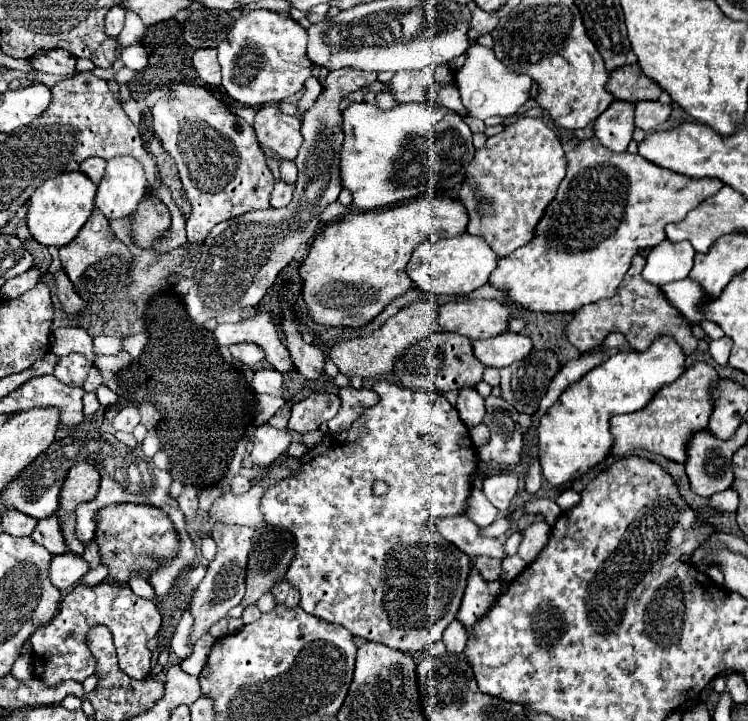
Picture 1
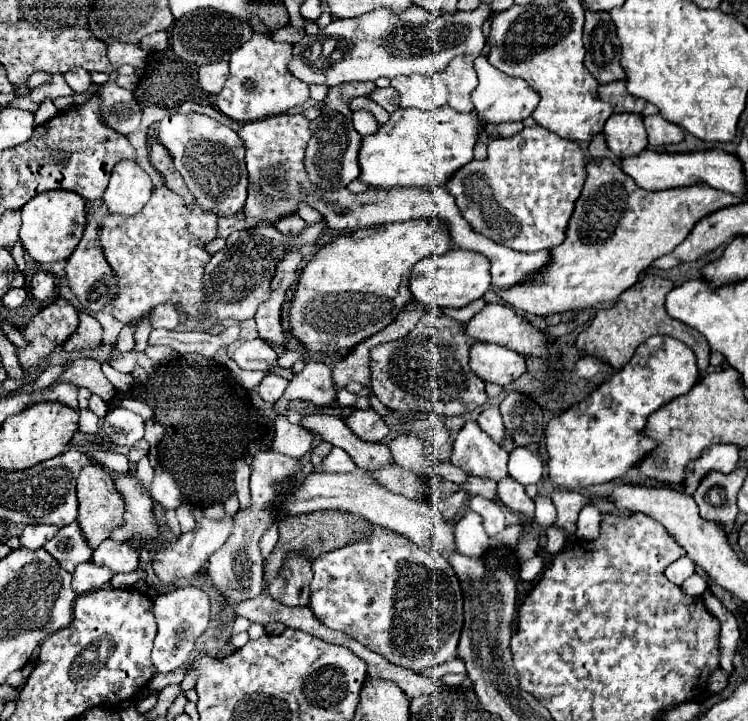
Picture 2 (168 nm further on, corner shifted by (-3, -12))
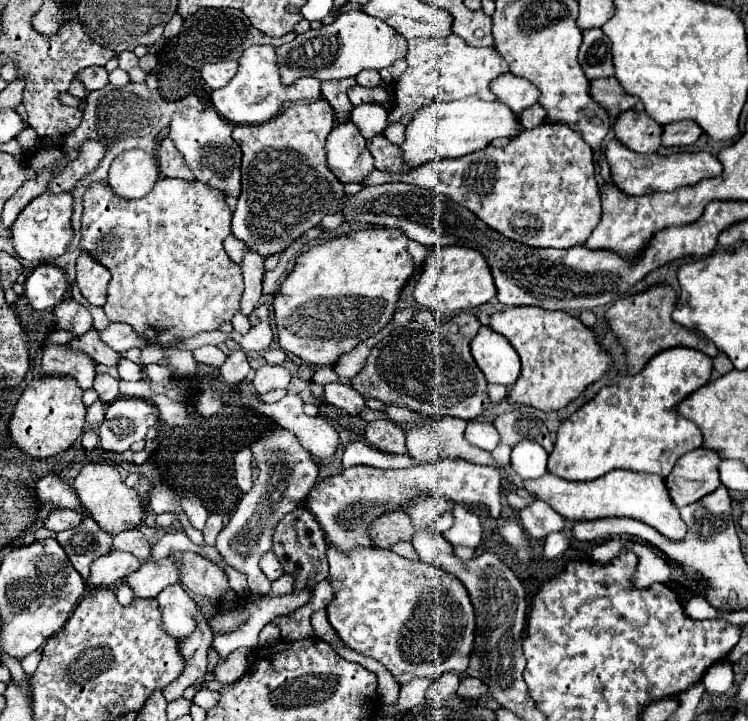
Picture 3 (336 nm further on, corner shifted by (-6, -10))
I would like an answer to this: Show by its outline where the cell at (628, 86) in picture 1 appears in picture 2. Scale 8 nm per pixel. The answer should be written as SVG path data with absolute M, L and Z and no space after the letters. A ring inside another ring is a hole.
M611 82L599 86L599 98L613 106L613 112L635 112L641 114L645 108L645 100L631 96L625 88L625 82Z

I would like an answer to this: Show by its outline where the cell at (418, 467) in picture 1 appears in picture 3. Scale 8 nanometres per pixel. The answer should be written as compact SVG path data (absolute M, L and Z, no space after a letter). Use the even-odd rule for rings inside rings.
M330 546L328 562L328 582L334 590L334 598L326 606L326 612L330 624L348 648L384 664L398 684L410 682L416 676L438 678L444 672L466 672L474 644L474 608L458 578L424 560L408 560L378 546L356 546L350 552Z

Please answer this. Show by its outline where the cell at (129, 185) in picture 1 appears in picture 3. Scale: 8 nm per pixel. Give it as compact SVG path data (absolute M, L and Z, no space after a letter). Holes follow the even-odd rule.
M128 150L114 158L108 174L108 184L112 192L120 198L144 198L156 180L160 170L156 160L144 150Z

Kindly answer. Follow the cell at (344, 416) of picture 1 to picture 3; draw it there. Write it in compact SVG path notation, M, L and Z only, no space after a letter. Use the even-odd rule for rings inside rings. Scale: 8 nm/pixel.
M372 420L372 422L368 422L364 436L374 448L378 448L382 452L406 454L404 430L398 428L398 424L394 424L392 420Z

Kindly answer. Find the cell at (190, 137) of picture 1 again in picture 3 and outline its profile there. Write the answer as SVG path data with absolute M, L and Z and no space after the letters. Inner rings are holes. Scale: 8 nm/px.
M186 108L172 116L170 122L170 138L176 146L176 150L184 156L188 168L194 172L196 180L220 190L226 196L240 196L240 162L242 152L240 146L232 138L234 126L226 122L222 116L218 116L212 108L208 110L194 110Z

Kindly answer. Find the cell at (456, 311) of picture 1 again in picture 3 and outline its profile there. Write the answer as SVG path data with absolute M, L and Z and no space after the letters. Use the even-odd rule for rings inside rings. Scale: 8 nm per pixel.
M510 306L508 310L492 312L488 326L508 338L522 360L522 374L508 392L510 402L530 404L544 412L560 410L570 404L588 384L602 378L612 362L594 340L592 330L566 312Z

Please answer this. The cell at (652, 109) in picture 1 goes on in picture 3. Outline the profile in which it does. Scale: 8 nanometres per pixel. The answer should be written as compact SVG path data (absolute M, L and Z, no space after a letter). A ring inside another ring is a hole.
M690 120L672 122L672 124L662 126L662 146L666 146L666 148L688 146L688 144L694 144L700 134L702 134L702 130L696 122L690 122Z

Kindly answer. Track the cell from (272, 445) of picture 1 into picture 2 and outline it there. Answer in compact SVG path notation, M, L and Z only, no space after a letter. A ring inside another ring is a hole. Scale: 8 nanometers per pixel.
M279 414L275 420L275 440L271 444L273 452L301 458L313 448L315 434L301 424L291 424L285 414Z

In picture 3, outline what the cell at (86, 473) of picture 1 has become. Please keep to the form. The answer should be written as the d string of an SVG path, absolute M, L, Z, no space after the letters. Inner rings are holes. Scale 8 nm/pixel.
M86 462L78 476L74 478L74 488L78 492L78 498L92 520L98 522L102 530L108 534L118 534L128 528L138 528L144 518L144 502L136 494L134 488L128 488L116 470L116 466L108 462Z

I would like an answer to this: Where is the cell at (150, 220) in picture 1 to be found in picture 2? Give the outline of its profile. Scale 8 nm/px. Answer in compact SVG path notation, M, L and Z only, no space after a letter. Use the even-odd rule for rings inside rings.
M159 186L153 190L149 202L135 216L123 218L115 214L107 214L99 228L99 246L117 276L117 296L113 300L111 314L115 320L129 324L143 316L149 316L159 304L173 304L179 312L183 312L191 320L205 320L205 302L207 294L203 292L203 274L205 266L211 260L211 254L205 250L205 244L217 238L217 216L213 212L205 212L197 202L187 204L179 194L171 192L167 186Z

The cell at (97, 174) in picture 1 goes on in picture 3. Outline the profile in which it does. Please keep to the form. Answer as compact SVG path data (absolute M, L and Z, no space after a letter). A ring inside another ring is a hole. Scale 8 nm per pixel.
M80 252L76 262L76 284L82 292L82 296L92 306L104 306L106 304L106 290L112 274L108 268L94 262L94 258L88 252Z

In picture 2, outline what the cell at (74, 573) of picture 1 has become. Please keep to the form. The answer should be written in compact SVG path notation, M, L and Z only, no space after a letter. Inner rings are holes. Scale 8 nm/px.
M85 562L75 568L71 586L77 594L87 594L87 592L103 588L105 584L111 582L111 578L113 578L113 572L109 568L97 566L93 562Z

